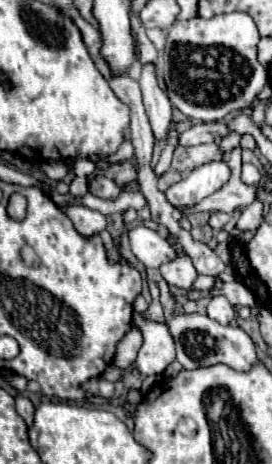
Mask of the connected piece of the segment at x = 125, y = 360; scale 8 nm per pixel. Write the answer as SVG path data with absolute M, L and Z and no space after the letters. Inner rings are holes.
M131 329L123 339L121 339L121 345L117 345L117 353L113 357L113 365L119 365L119 367L127 367L139 353L139 347L141 347L141 341L143 341L143 335L139 329Z

